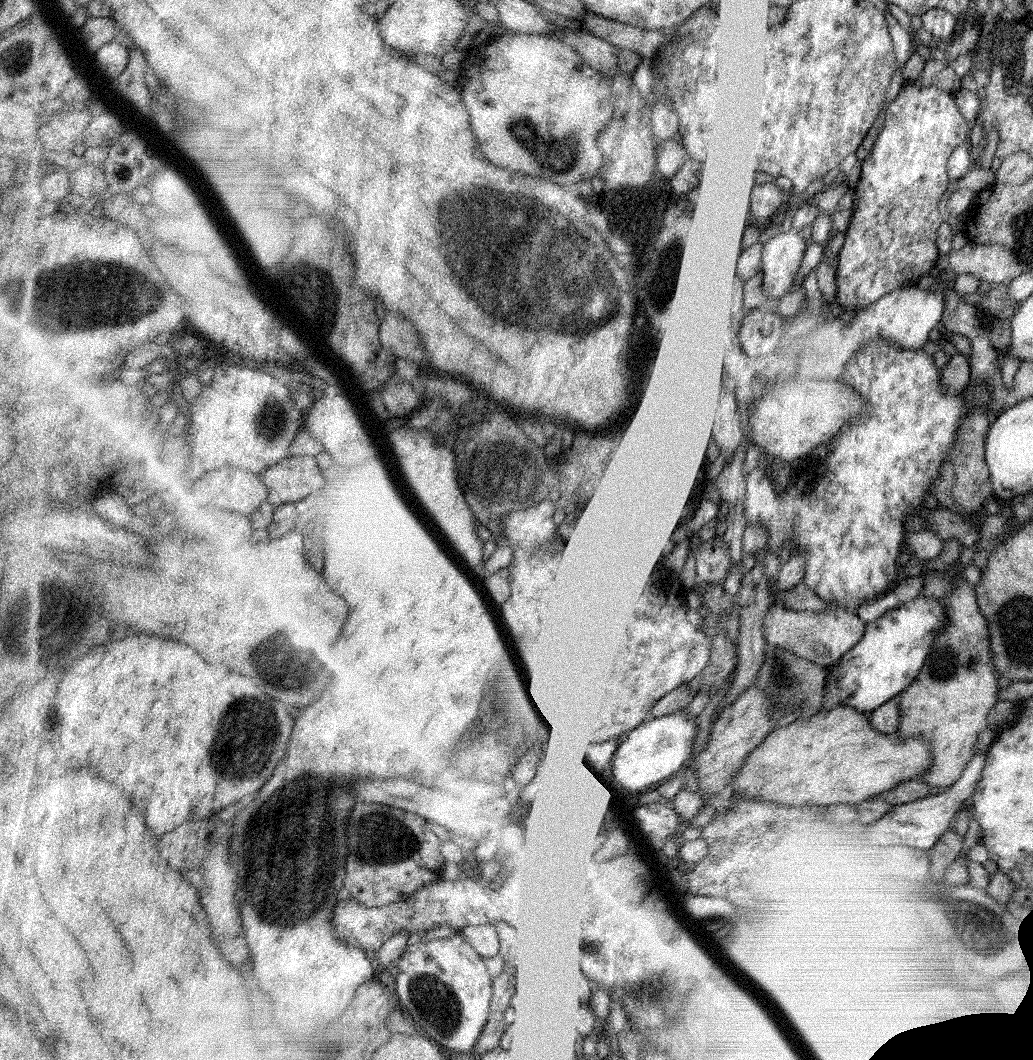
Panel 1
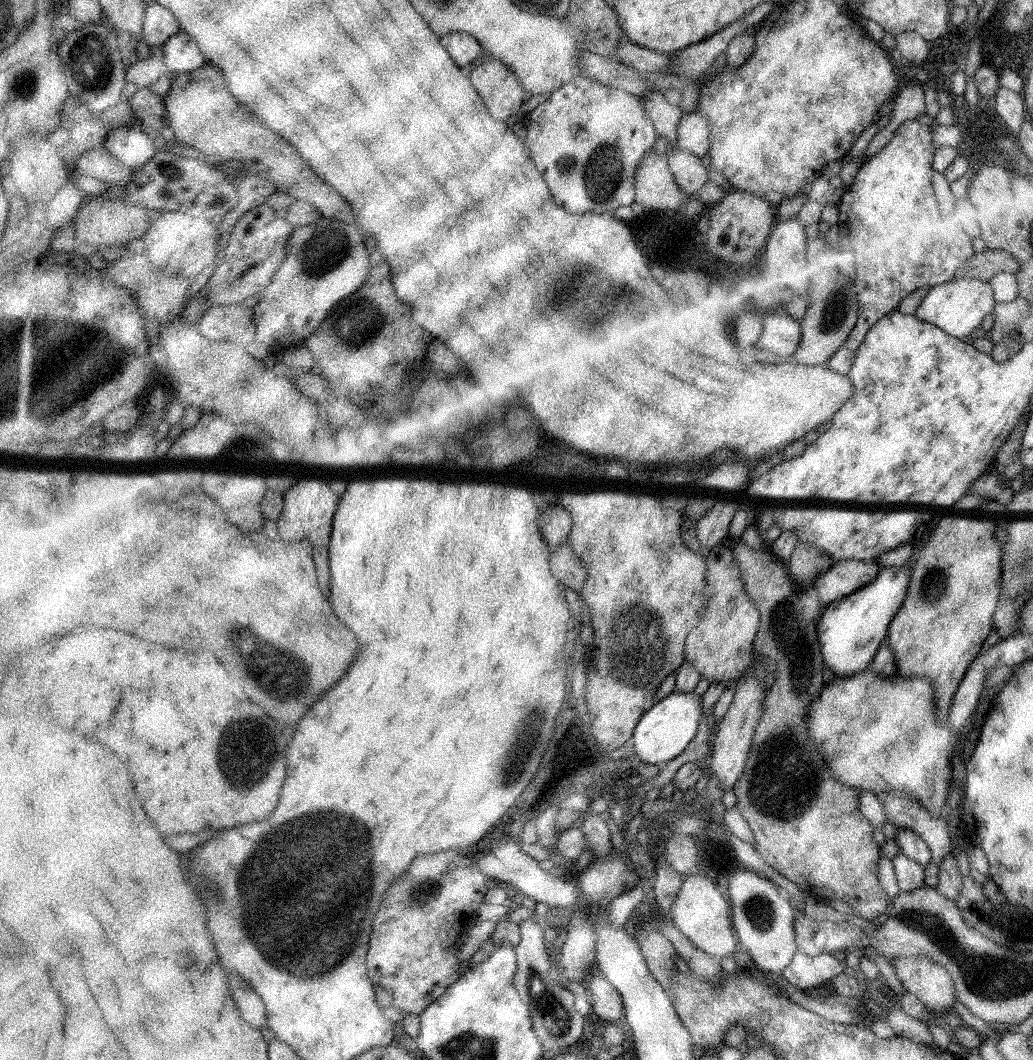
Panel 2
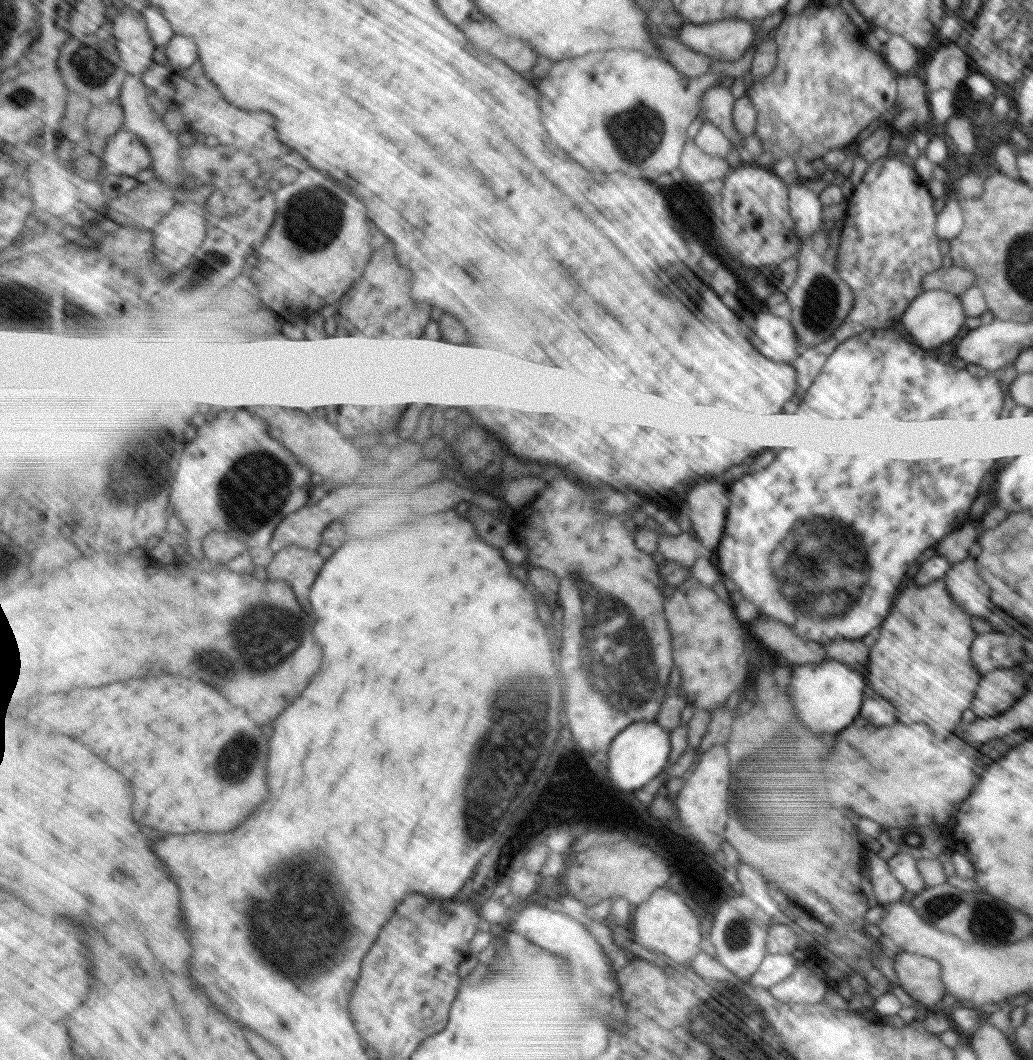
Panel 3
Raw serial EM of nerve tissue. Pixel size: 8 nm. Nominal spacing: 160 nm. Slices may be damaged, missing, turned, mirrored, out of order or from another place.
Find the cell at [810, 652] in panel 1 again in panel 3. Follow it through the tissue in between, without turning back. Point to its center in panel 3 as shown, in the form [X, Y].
[853, 654]

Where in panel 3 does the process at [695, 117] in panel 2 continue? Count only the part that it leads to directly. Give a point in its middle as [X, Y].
[745, 115]

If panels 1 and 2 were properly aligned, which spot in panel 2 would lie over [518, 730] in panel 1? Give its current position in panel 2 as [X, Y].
[582, 755]

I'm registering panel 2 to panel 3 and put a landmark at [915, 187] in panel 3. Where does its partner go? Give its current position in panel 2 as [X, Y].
[920, 177]

